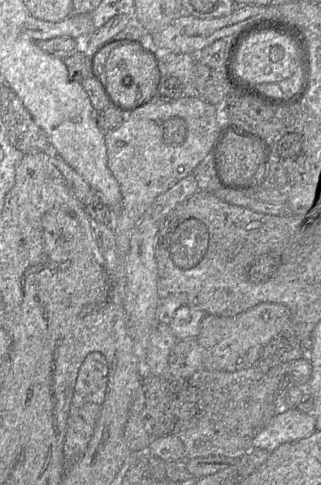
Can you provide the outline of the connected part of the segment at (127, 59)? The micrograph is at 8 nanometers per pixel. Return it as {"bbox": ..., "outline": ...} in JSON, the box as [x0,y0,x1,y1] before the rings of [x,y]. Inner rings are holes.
{"bbox":[104,44,161,110],"outline":[[[118,44],[108,55],[105,64],[104,88],[110,101],[134,110],[148,103],[157,94],[161,68],[153,57],[137,44]]]}

